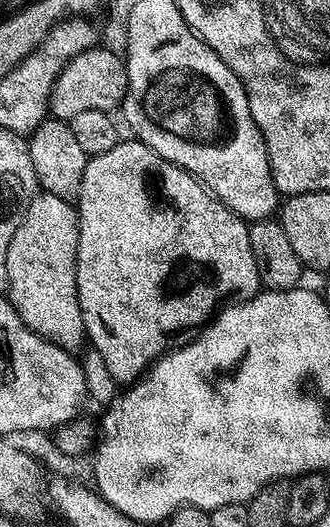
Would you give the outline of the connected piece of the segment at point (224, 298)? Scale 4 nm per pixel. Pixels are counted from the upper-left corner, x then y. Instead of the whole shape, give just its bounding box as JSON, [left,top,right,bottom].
[76,140,262,384]

